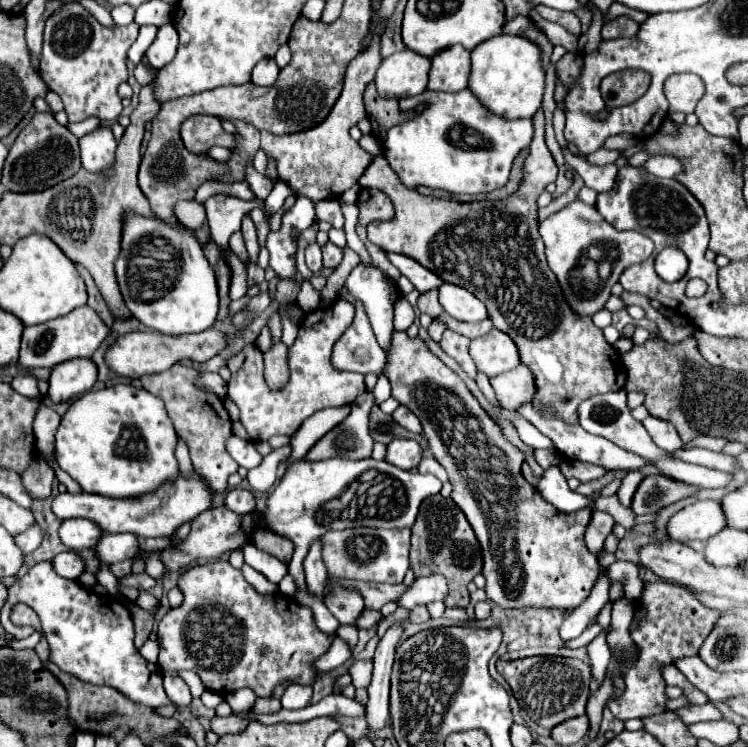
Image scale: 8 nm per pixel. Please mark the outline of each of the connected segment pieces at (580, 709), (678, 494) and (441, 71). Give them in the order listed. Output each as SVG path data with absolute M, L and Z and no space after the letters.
M532 656L522 660L498 660L496 664L502 678L510 684L520 708L538 726L552 730L556 724L586 714L586 700L590 696L590 664L578 658L560 656Z
M646 476L634 494L632 510L638 516L654 514L654 512L694 494L696 490L698 490L698 486L676 482L666 476Z
M450 46L432 58L428 90L460 92L468 86L470 50L464 46Z

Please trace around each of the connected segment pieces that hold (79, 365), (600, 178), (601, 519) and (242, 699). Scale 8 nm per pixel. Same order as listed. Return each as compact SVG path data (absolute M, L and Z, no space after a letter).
M74 358L52 368L48 396L52 402L64 402L88 392L98 376L98 368L90 358Z
M564 150L564 156L566 156L566 162L580 174L580 178L584 180L586 186L590 186L596 192L612 190L612 186L616 182L616 172L618 172L616 164L596 166L596 164L590 164L586 158L572 156L568 150Z
M594 510L592 514L592 520L588 524L588 530L586 530L586 544L588 548L598 554L604 546L604 540L606 536L612 532L614 528L614 519L606 512Z
M244 688L244 690L236 690L236 692L232 692L232 694L226 696L226 702L230 704L230 708L232 708L234 712L252 708L252 706L254 706L254 700L256 700L254 692L252 692L252 690L246 690L246 688Z

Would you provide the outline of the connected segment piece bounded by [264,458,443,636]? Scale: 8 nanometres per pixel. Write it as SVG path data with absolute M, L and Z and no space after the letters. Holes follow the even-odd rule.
M330 458L330 460L318 460L318 462L294 460L292 464L288 464L284 476L280 478L275 490L268 496L268 508L266 508L264 514L270 522L270 528L276 534L288 536L294 542L294 553L288 563L288 573L294 578L296 588L298 588L294 598L296 598L296 602L300 602L300 604L304 604L312 610L312 616L316 616L316 626L324 634L336 636L336 630L338 630L340 624L336 622L336 618L332 618L332 614L324 606L324 602L320 598L312 598L312 594L308 594L308 590L304 586L303 561L308 554L310 544L330 530L344 530L344 528L354 528L354 526L370 526L370 528L406 528L406 526L412 526L414 520L416 520L420 504L428 496L438 494L442 485L442 482L436 476L410 472L410 470L400 470L396 466L390 466L390 462L378 462L374 458L366 458L366 460ZM366 470L370 472L368 474L368 484L362 484L362 482L358 482L358 478Z

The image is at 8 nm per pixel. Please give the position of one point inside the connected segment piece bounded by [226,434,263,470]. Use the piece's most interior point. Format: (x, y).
(243, 451)

